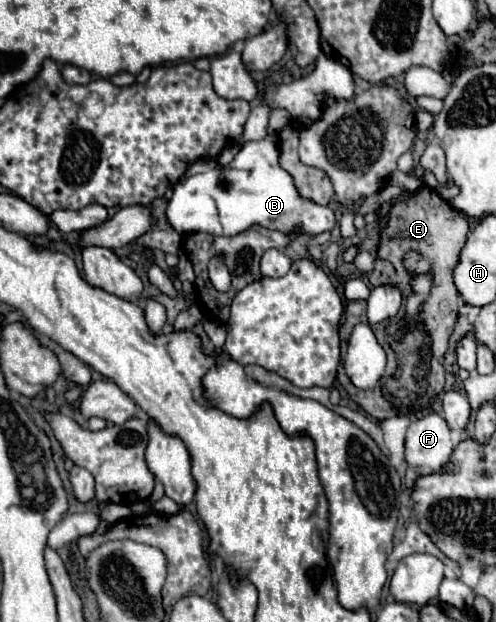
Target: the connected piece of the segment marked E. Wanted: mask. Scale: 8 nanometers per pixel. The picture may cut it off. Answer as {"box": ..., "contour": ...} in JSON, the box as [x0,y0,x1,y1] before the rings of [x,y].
{"box":[337,184,469,420],"contour":[[[423,184],[417,192],[409,194],[407,200],[395,200],[387,226],[381,230],[379,248],[375,268],[369,274],[369,282],[373,286],[379,284],[397,284],[403,290],[403,296],[409,298],[411,282],[405,270],[403,258],[407,252],[415,250],[423,258],[433,264],[433,288],[427,300],[423,302],[417,316],[405,320],[405,326],[397,328],[391,336],[391,348],[399,354],[401,366],[393,376],[385,376],[373,390],[361,390],[351,384],[349,378],[337,378],[341,386],[347,390],[351,400],[355,400],[367,414],[377,420],[385,420],[391,416],[409,416],[419,410],[431,406],[431,400],[443,390],[445,370],[443,370],[443,354],[447,350],[449,336],[453,332],[457,320],[457,288],[453,284],[453,268],[459,260],[459,250],[467,238],[469,226],[463,214],[453,210],[431,186]]]}

